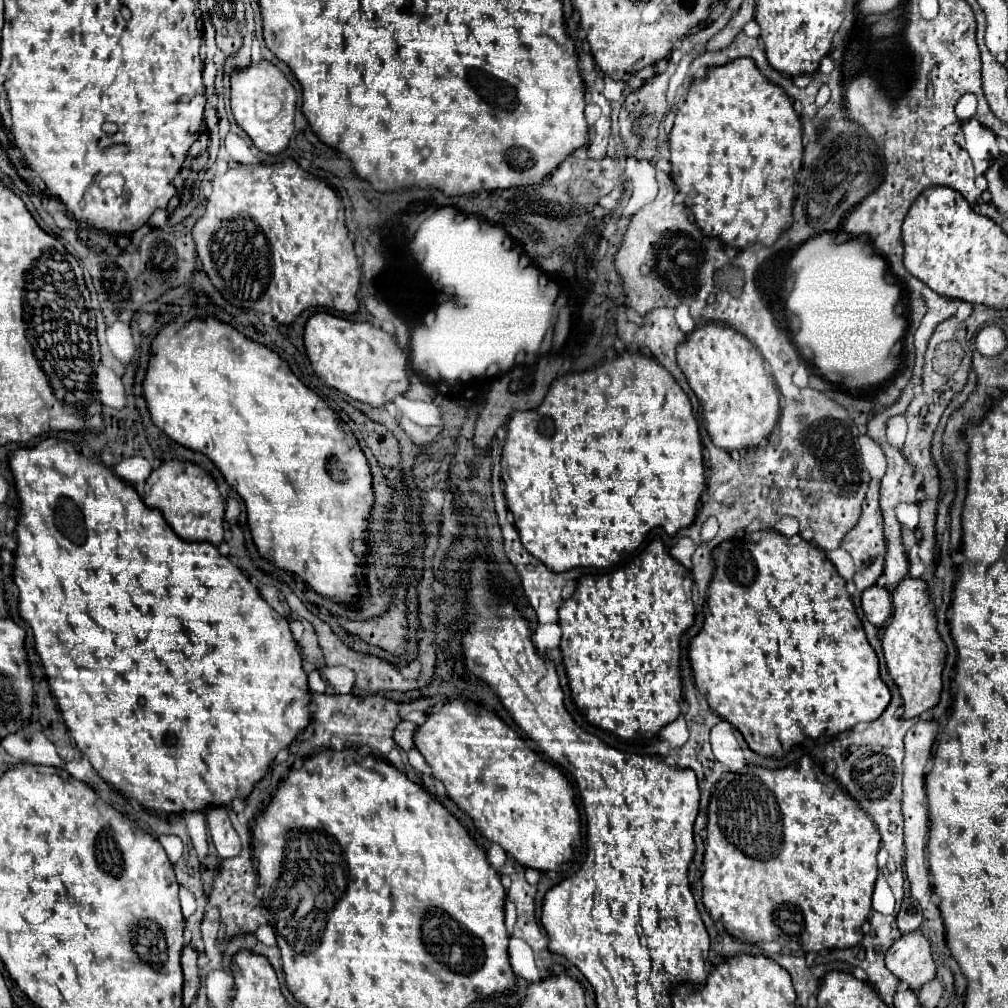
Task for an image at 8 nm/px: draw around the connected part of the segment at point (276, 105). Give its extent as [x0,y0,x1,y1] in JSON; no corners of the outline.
[230,60,296,154]

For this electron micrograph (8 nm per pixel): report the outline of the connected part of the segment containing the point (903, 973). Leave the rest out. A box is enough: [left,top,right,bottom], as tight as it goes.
[886,932,936,990]

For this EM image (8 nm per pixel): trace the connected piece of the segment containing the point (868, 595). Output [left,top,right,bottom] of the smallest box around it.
[862,586,892,628]

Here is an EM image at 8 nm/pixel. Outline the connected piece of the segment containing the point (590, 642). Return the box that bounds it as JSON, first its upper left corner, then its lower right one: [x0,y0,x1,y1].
[560,540,694,740]

